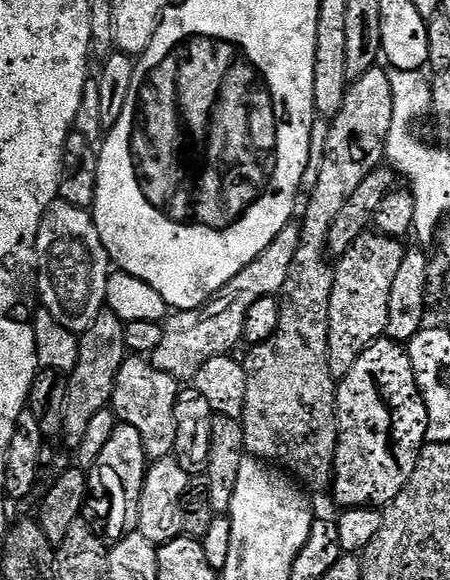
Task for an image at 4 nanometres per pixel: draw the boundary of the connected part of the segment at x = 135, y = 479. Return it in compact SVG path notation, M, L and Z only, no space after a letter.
M119 422L88 473L87 500L83 516L89 526L104 539L115 543L138 525L139 499L148 468L140 433L132 425Z

